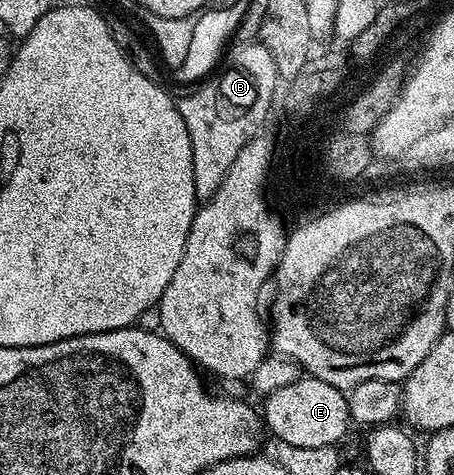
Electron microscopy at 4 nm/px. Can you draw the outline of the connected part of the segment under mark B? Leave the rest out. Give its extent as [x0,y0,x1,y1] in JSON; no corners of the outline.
[177,43,281,202]

